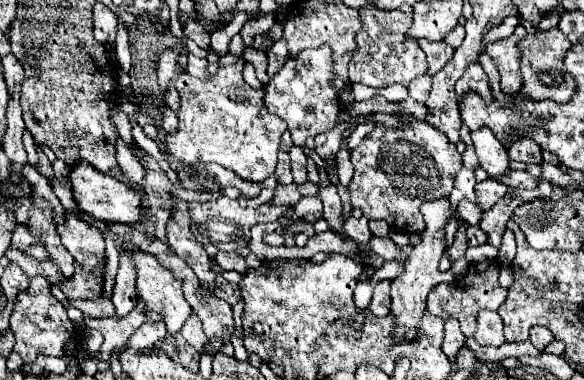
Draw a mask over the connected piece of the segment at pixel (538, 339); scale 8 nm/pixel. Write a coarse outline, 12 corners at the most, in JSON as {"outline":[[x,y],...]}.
{"outline":[[547,327],[531,329],[531,343],[547,347],[553,341],[553,333]]}

